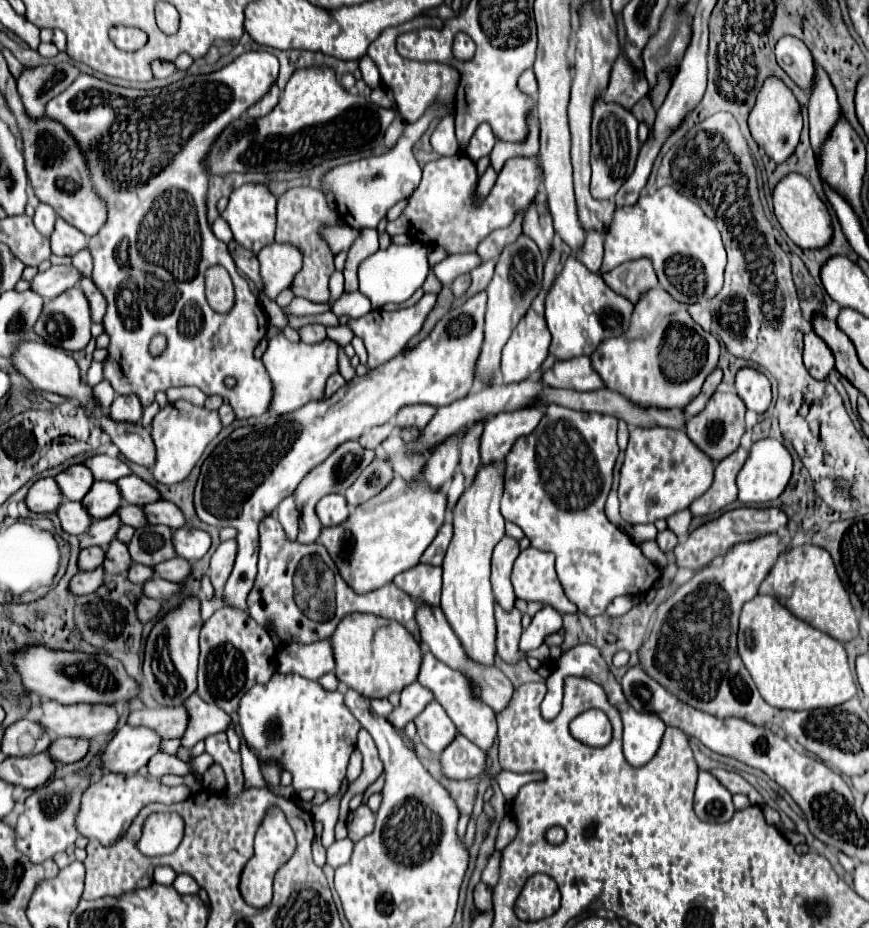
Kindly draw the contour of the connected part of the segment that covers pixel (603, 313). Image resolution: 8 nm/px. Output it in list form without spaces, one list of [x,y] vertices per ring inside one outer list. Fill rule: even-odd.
[[[573,254],[565,260],[545,298],[545,320],[553,336],[549,352],[557,360],[575,356],[589,356],[597,344],[611,336],[621,336],[633,312],[633,304],[621,294],[613,292],[597,272],[589,272]]]

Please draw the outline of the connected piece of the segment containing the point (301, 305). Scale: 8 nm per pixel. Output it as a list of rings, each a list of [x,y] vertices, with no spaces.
[[[295,297],[292,302],[283,311],[296,316],[307,316],[311,314],[321,314],[331,310],[331,304],[318,304],[308,301],[307,299]]]

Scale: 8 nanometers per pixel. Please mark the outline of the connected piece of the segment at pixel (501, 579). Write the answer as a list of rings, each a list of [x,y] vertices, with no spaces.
[[[509,536],[501,538],[497,548],[493,550],[491,584],[493,584],[493,594],[497,602],[505,610],[511,610],[515,606],[515,592],[511,586],[511,568],[517,556],[519,556],[519,542]]]

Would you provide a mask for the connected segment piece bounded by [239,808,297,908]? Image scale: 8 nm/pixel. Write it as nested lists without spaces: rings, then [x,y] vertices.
[[[271,808],[267,818],[263,820],[261,828],[257,830],[257,836],[255,836],[255,854],[253,858],[245,864],[243,868],[243,874],[241,874],[241,884],[239,884],[239,890],[241,890],[241,896],[243,900],[249,904],[249,906],[255,906],[255,908],[263,908],[271,902],[271,888],[273,888],[273,878],[275,878],[275,872],[277,868],[281,868],[281,864],[285,864],[285,860],[289,860],[289,856],[293,856],[295,852],[295,836],[293,836],[293,830],[291,826],[287,824],[285,816],[281,814],[279,808]]]

